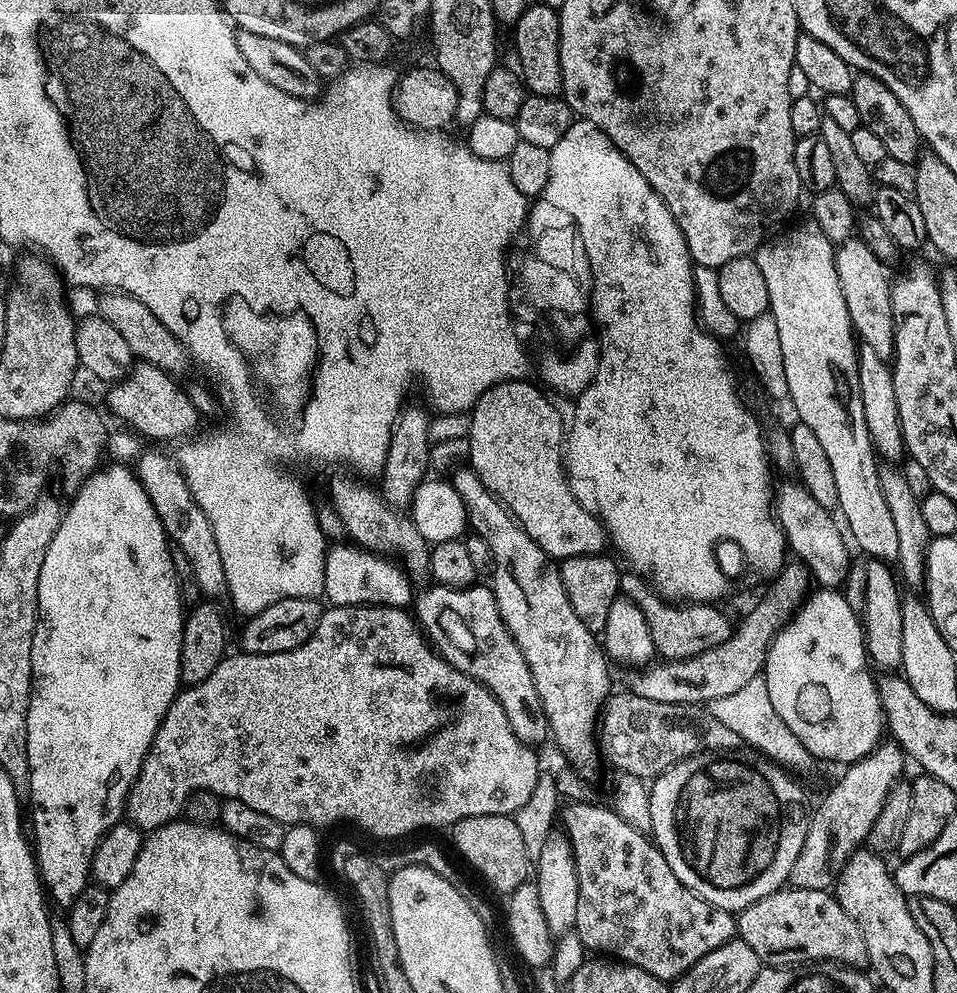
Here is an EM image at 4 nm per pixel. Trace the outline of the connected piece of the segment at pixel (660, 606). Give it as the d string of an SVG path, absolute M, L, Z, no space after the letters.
M635 574L621 575L619 591L643 610L648 637L652 640L655 655L665 660L685 660L688 656L702 654L726 642L729 632L734 627L733 621L728 621L711 603L669 602L655 595Z

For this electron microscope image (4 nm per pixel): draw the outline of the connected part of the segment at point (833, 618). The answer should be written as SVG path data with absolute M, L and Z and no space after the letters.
M821 587L820 592L813 591L800 604L795 611L791 613L790 619L785 623L784 627L776 633L772 641L768 643L768 653L764 659L764 667L762 669L762 683L766 694L770 700L770 706L774 710L774 714L778 714L778 718L782 720L790 730L790 734L794 734L794 738L798 738L798 742L803 748L808 750L812 757L817 761L829 760L832 764L840 764L839 766L847 766L858 762L866 754L873 751L882 738L882 713L879 708L879 695L876 693L875 683L870 682L869 676L866 674L870 669L870 661L868 652L864 648L864 625L856 617L855 611L851 610L844 598L843 591L833 590L831 588Z

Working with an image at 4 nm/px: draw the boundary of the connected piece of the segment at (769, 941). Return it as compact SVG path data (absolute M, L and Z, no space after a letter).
M782 887L743 908L736 916L736 930L764 966L800 966L803 960L856 966L868 958L856 920L825 890Z

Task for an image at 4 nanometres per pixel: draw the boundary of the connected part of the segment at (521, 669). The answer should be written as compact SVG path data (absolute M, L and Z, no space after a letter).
M473 583L467 588L446 588L443 586L431 586L424 593L417 595L414 600L415 619L422 629L423 635L430 641L440 657L450 666L464 673L479 683L490 692L498 702L498 706L504 711L504 717L513 734L524 744L535 745L540 735L545 735L546 724L540 711L540 699L538 692L534 690L533 680L529 678L529 670L518 650L512 636L509 635L501 621L496 600L493 598L491 587Z

